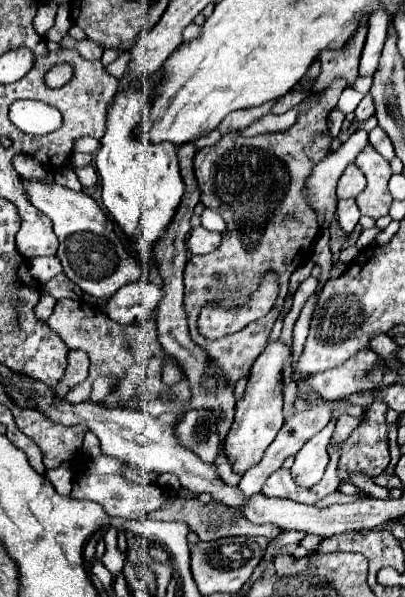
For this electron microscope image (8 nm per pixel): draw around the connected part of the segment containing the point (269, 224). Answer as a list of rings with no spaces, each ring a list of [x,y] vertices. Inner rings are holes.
[[[334,80],[324,90],[320,104],[302,110],[296,124],[286,132],[260,134],[252,140],[240,134],[226,134],[218,144],[196,152],[194,172],[200,184],[200,202],[222,214],[228,220],[228,230],[222,234],[222,242],[214,252],[206,256],[192,256],[186,264],[184,308],[188,312],[192,340],[210,352],[210,360],[226,372],[226,380],[230,380],[230,384],[248,376],[252,362],[262,352],[284,306],[290,274],[304,264],[304,258],[310,254],[310,246],[320,232],[318,214],[306,200],[306,178],[314,166],[332,152],[332,136],[326,120],[344,86],[344,80]],[[250,144],[256,156],[250,156]],[[268,268],[280,274],[280,294],[270,312],[236,334],[228,334],[222,340],[206,340],[206,336],[198,332],[196,320],[208,296],[211,295],[212,300],[216,299],[216,295],[233,301],[238,299],[238,305],[243,304]]]

